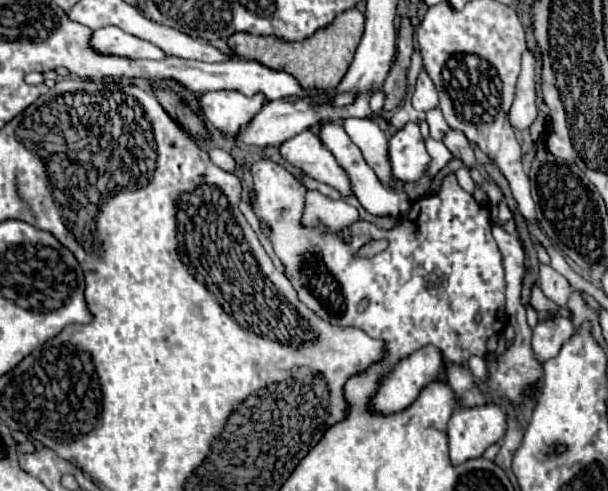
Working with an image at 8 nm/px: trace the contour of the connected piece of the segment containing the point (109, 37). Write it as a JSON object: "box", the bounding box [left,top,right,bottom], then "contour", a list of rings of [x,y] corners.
{"box":[91,27,167,59],"contour":[[[117,27],[97,29],[93,33],[91,45],[99,53],[109,53],[109,55],[119,55],[129,59],[165,59],[167,57],[157,45],[143,41],[139,37],[133,37]]]}

